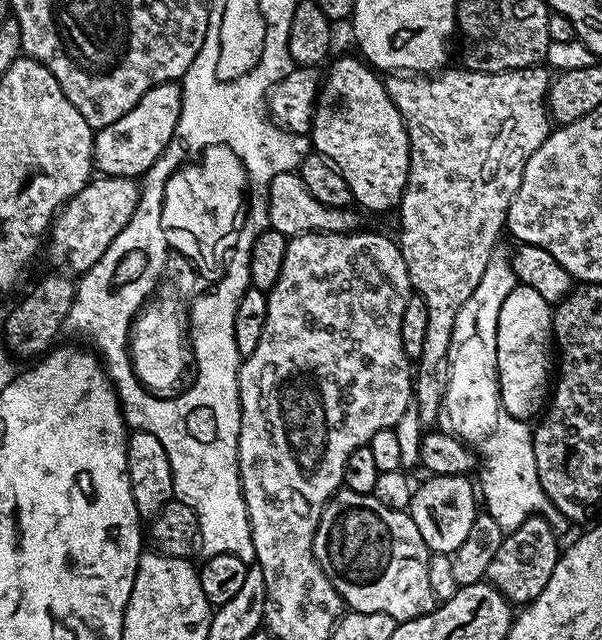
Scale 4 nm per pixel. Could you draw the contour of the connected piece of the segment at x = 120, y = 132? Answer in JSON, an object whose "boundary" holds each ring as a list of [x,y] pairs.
{"boundary":[[[177,82],[162,83],[148,89],[148,93],[144,93],[141,101],[128,109],[120,121],[97,128],[94,136],[94,167],[100,169],[102,175],[112,177],[137,180],[138,175],[145,176],[169,145],[176,121],[180,121],[181,104],[182,89]]]}

